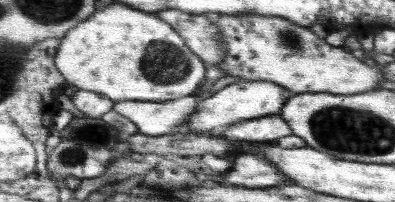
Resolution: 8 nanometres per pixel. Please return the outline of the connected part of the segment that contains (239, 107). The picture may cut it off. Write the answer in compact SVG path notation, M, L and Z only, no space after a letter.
M240 79L233 84L227 85L221 90L215 92L212 96L201 100L195 112L185 120L183 126L177 130L195 130L195 132L207 132L217 126L229 126L239 120L259 118L265 115L277 115L277 112L283 108L283 102L287 102L293 94L275 84L275 82L245 81Z

